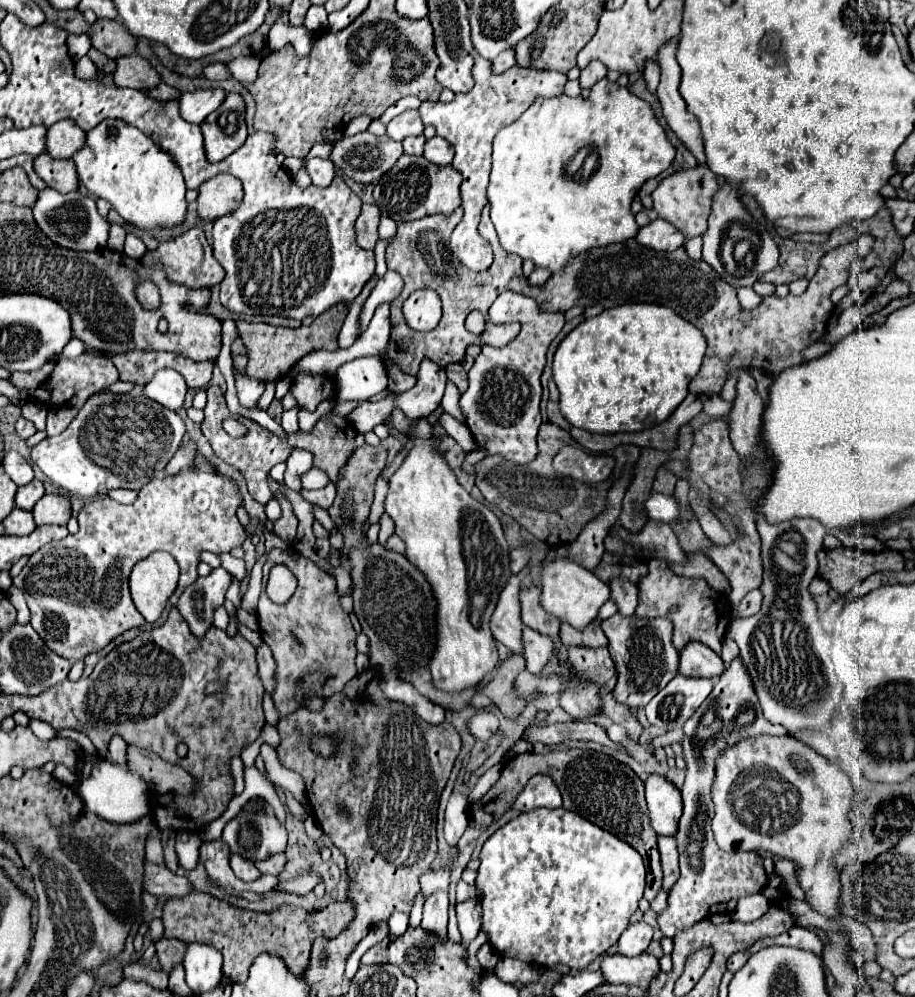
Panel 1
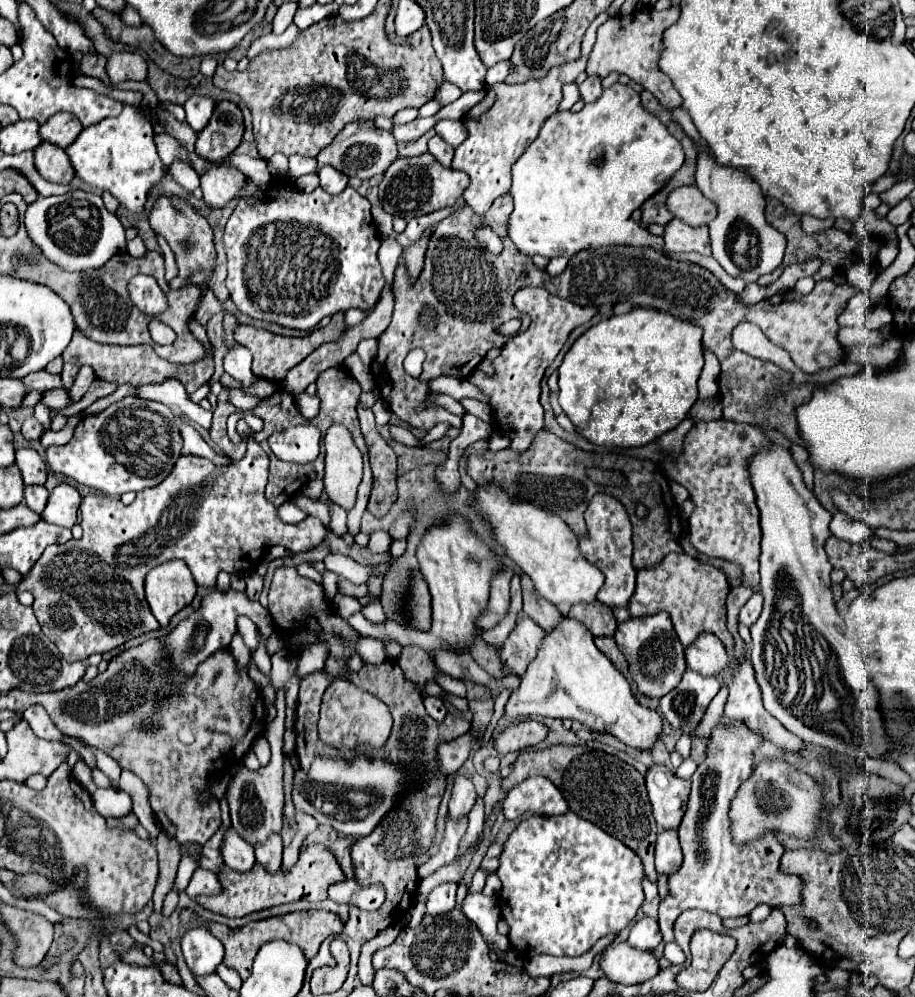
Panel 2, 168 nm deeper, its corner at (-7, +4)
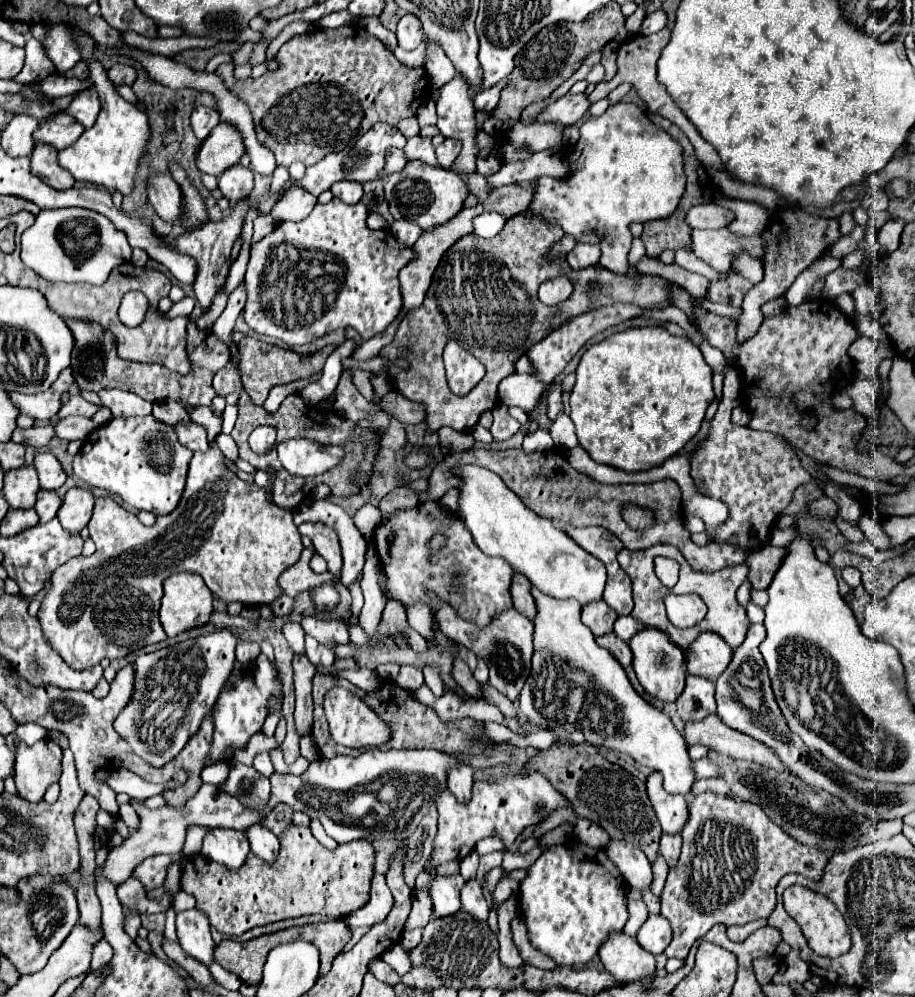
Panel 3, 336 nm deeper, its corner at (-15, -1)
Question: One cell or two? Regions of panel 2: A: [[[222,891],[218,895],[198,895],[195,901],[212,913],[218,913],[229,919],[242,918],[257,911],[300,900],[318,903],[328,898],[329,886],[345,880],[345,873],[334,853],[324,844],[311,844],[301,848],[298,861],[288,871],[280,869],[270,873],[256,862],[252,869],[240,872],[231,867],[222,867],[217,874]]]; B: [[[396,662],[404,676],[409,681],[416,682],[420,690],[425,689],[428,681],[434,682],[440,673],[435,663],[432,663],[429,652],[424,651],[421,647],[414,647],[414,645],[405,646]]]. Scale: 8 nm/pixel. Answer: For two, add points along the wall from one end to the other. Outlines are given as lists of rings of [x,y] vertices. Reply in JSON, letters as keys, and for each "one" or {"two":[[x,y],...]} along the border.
{"A":"one","B":"one"}

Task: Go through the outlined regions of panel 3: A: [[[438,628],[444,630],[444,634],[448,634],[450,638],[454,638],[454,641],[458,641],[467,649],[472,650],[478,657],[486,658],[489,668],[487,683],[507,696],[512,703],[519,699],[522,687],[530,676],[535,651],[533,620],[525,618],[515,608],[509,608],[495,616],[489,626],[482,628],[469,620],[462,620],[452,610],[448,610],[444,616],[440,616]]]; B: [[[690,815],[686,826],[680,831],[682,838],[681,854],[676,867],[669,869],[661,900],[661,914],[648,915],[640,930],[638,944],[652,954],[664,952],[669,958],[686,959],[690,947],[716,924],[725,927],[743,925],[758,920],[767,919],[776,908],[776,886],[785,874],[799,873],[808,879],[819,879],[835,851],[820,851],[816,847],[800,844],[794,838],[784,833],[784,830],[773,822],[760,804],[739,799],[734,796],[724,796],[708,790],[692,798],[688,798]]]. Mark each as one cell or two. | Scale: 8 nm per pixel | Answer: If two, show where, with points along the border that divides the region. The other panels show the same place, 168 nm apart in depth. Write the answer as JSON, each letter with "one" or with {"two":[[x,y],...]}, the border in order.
{"A":"one","B":{"two":[[660,915],[667,920],[672,931],[671,940],[664,951]]}}

